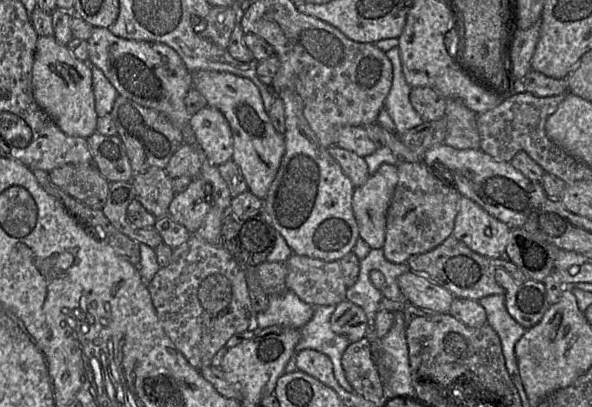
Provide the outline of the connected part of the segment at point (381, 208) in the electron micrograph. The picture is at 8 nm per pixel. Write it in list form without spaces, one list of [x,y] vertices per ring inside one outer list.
[[[384,163],[364,184],[354,189],[352,210],[358,225],[359,238],[371,249],[383,247],[386,214],[397,181],[397,167]]]

